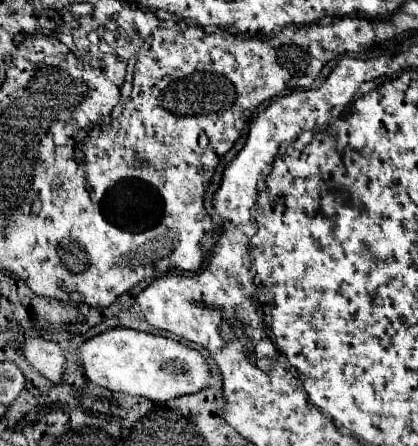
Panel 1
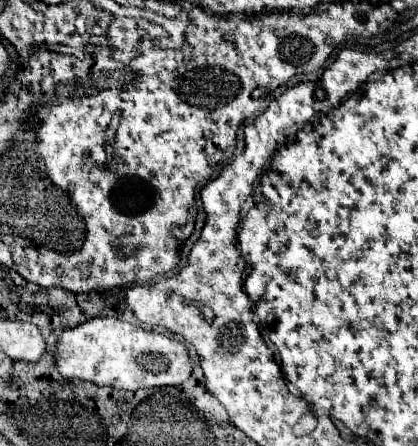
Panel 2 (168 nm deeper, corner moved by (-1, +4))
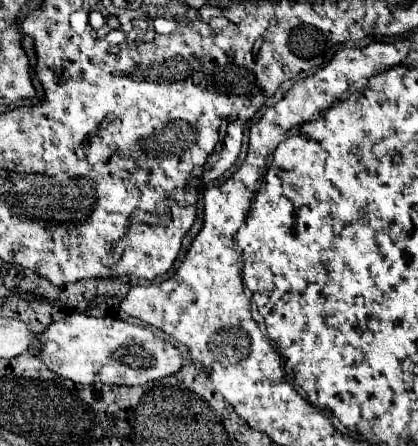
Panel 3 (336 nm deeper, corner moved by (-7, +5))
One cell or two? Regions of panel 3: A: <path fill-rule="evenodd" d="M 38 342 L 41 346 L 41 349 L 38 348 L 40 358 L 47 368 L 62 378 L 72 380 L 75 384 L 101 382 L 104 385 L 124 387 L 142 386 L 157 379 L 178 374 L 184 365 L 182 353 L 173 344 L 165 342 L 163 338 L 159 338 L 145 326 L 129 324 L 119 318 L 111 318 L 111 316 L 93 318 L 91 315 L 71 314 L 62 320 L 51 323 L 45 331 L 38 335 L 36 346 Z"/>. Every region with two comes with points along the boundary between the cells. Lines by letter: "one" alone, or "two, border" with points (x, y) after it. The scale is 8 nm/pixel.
A: one

